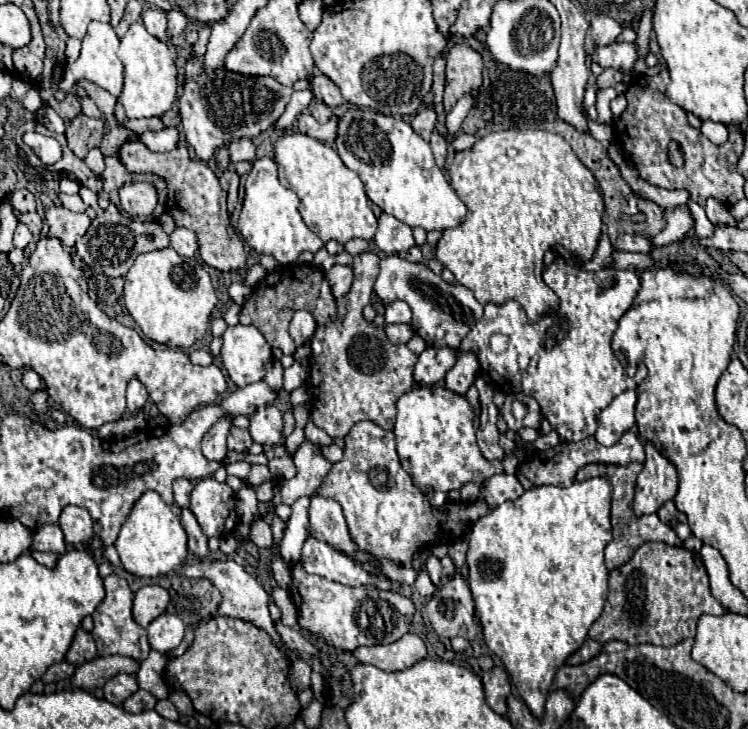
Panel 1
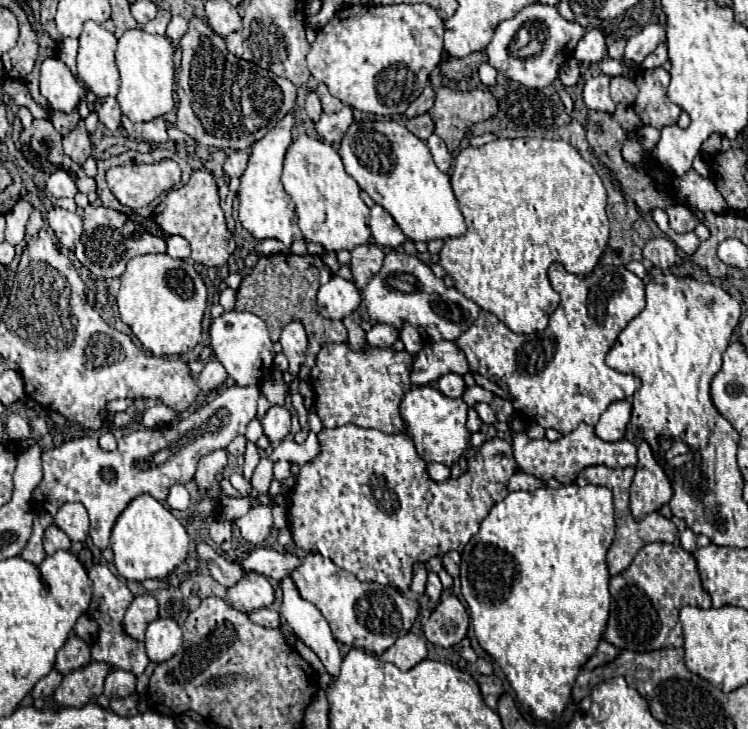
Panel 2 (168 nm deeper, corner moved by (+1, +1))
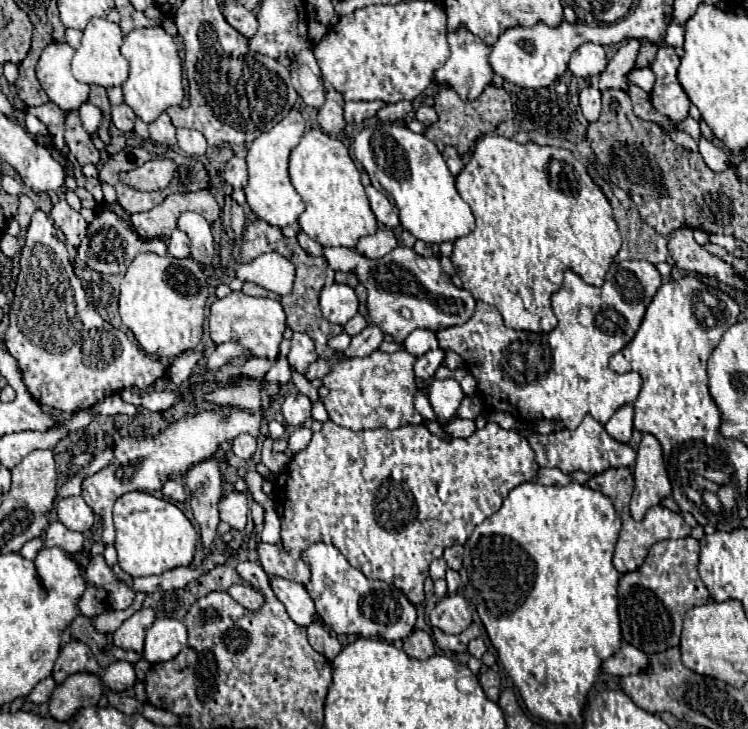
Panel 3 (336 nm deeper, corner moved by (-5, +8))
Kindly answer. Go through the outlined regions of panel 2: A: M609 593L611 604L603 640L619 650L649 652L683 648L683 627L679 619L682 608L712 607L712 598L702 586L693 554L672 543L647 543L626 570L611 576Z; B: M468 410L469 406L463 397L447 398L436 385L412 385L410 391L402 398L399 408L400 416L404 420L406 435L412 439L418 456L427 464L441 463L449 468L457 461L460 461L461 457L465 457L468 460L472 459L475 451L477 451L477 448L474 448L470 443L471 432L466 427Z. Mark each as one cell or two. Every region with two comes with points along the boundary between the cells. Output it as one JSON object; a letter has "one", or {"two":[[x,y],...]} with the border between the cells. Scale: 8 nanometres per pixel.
{"A":"one","B":"one"}

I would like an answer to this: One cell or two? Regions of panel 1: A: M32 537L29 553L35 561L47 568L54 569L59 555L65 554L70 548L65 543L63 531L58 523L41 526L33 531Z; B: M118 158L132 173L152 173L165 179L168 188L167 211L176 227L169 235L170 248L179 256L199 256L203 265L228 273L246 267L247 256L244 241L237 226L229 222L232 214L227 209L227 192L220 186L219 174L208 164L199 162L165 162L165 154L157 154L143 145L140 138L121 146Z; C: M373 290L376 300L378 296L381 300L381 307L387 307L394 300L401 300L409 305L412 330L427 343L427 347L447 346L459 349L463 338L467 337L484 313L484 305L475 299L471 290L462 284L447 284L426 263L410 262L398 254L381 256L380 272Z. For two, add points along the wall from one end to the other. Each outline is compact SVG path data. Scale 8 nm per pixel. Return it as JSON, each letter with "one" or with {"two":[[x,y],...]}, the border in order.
{"A":{"two":[[30,549],[53,551],[58,555]]},"B":{"two":[[176,227],[187,227],[195,234],[198,254]]},"C":"one"}

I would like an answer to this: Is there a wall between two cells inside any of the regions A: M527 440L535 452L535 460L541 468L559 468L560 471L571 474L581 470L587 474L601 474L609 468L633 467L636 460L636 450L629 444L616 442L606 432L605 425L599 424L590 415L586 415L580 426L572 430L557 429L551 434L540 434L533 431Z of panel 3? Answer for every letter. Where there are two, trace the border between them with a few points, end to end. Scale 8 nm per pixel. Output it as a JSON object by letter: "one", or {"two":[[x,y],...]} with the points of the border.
{"A":"one"}

